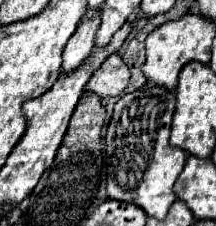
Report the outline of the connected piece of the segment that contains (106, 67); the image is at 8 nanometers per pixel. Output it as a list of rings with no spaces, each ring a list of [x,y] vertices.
[[[110,55],[102,63],[102,67],[90,77],[90,81],[86,83],[84,89],[96,93],[102,99],[116,97],[126,89],[128,79],[130,79],[130,71],[128,71],[126,63],[122,61],[122,57]]]

